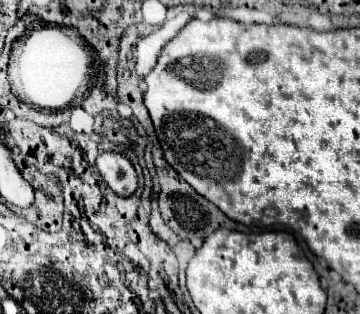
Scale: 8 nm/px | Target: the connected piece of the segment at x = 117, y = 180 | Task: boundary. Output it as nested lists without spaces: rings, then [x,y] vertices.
[[[104,152],[96,158],[96,168],[104,182],[120,198],[128,198],[138,188],[138,176],[132,162],[118,152]]]

